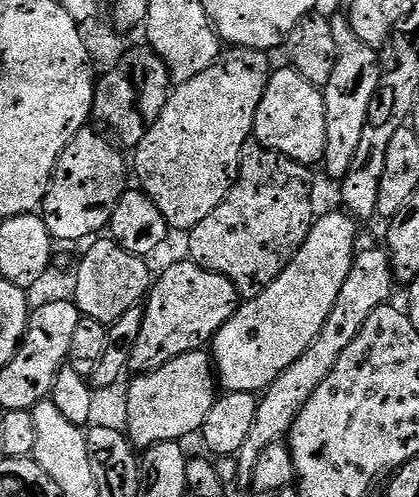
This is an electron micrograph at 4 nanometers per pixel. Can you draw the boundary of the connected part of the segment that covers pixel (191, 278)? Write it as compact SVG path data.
M190 258L169 265L160 276L158 273L146 297L141 334L137 334L137 346L133 346L130 371L135 374L151 372L181 354L197 352L210 345L221 326L233 318L240 303L239 291L229 278L205 270Z

